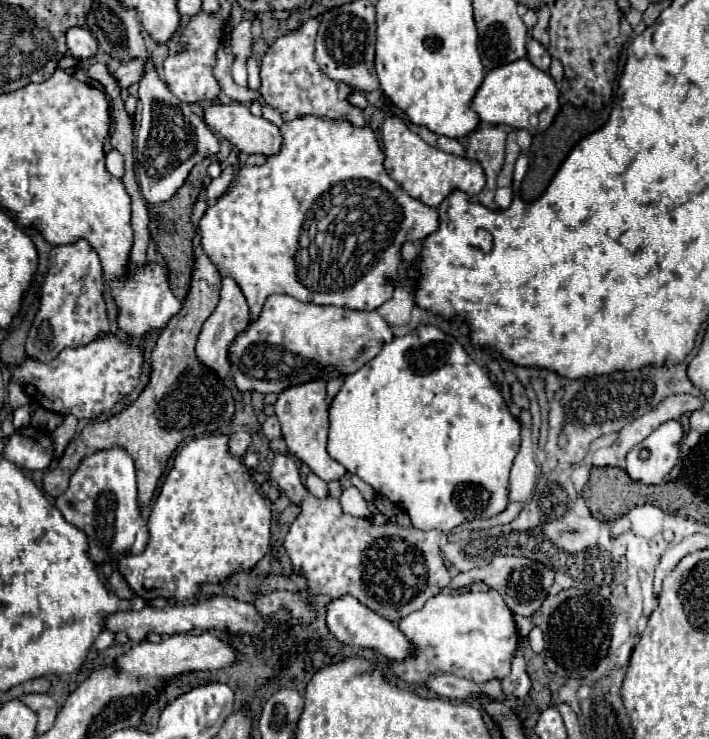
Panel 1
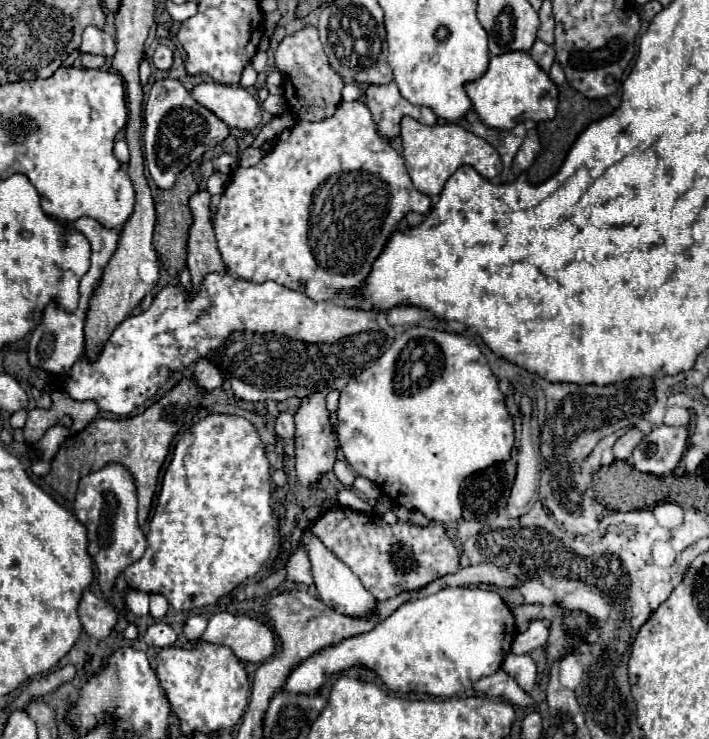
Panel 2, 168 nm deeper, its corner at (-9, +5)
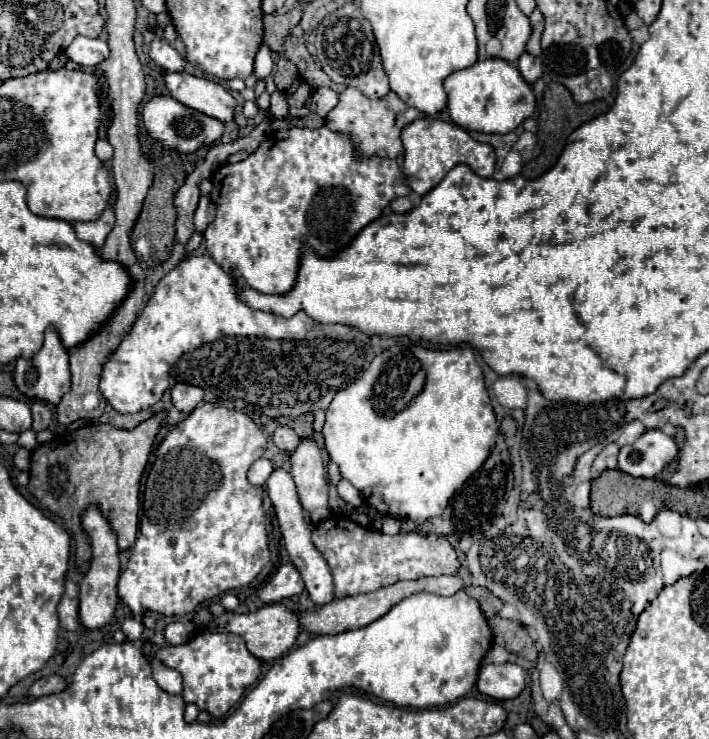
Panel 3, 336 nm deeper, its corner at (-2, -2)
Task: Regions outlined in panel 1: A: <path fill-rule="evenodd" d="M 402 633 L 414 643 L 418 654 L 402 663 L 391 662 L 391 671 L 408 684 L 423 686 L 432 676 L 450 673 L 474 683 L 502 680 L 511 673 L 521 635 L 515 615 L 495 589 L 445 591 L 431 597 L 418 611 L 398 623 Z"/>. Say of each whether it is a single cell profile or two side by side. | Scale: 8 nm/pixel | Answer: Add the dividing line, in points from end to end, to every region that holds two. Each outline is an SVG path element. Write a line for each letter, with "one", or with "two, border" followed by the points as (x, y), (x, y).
A: one

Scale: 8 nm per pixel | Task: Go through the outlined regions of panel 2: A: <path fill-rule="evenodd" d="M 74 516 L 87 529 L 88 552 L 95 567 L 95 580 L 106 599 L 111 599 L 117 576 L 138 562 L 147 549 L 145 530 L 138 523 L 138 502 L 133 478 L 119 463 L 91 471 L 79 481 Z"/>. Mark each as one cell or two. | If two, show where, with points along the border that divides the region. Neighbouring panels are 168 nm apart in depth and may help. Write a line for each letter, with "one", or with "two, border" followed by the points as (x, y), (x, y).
A: one

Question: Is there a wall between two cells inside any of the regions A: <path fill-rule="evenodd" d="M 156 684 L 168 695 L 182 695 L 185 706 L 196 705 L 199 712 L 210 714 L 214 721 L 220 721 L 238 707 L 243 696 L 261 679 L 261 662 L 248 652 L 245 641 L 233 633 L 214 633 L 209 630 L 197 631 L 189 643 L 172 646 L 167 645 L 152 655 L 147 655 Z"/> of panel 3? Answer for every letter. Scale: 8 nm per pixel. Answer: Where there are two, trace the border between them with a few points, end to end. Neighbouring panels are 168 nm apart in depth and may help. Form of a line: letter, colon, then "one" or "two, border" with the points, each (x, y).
A: two, border (153, 656), (154, 659), (169, 668), (173, 668), (181, 676), (181, 694)

